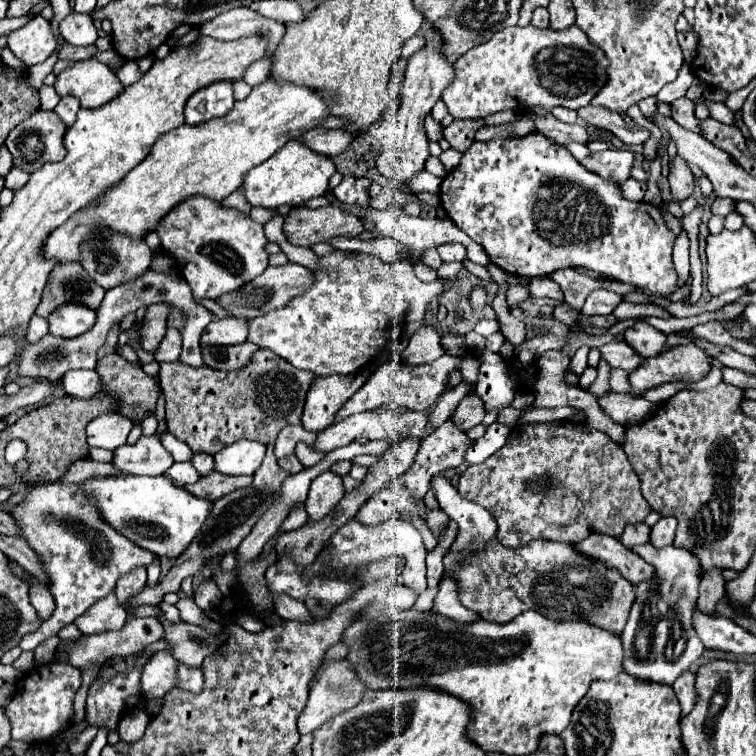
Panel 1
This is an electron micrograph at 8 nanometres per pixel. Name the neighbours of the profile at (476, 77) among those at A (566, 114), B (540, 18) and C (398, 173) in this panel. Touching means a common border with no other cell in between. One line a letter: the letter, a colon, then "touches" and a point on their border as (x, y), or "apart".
A: touches (564, 107)
B: touches (538, 27)
C: touches (452, 80)

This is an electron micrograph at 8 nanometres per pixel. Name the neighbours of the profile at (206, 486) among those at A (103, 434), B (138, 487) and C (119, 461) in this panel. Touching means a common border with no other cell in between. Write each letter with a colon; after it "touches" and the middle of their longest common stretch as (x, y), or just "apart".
A: apart
B: touches (196, 495)
C: apart

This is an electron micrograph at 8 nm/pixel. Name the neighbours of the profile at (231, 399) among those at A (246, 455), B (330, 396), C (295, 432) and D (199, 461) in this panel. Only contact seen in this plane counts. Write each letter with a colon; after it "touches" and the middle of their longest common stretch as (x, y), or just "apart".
A: touches (241, 439)
B: touches (305, 399)
C: touches (283, 428)
D: touches (205, 453)

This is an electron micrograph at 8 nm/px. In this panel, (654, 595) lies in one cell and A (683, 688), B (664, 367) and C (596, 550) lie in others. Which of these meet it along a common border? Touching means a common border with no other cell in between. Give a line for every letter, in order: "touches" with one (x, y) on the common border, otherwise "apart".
A: touches (679, 675)
B: apart
C: touches (648, 562)

